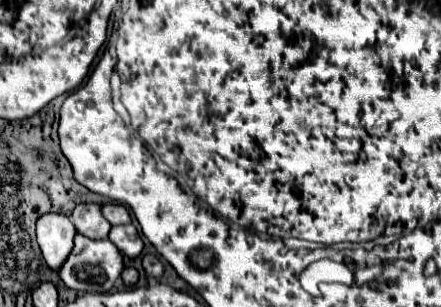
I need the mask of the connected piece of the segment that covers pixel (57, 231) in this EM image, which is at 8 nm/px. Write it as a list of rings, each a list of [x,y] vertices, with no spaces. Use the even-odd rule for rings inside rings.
[[[50,212],[50,214],[44,214],[42,218],[38,218],[38,222],[36,222],[38,244],[40,244],[46,264],[52,270],[62,266],[62,262],[68,258],[68,254],[74,246],[74,242],[72,242],[74,234],[76,234],[76,228],[74,228],[72,220],[64,214]]]

